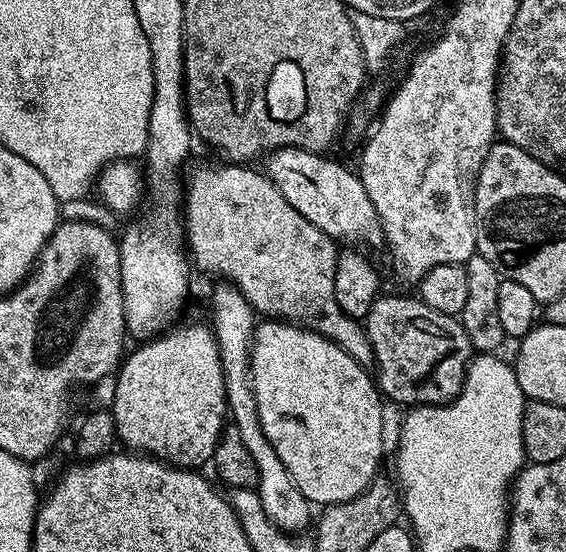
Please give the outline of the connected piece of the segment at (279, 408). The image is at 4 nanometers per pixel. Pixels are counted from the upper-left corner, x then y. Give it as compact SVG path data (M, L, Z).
M268 318L257 323L256 336L252 339L252 385L254 386L254 396L258 402L258 416L262 422L262 430L266 433L266 438L270 438L270 446L274 446L274 451L278 453L278 458L282 458L282 466L290 470L290 478L302 490L302 494L307 498L309 505L327 506L330 504L341 504L350 502L358 498L369 488L372 481L377 479L380 468L380 459L384 456L384 404L382 393L369 369L364 364L354 362L346 350L342 350L335 342L329 340L327 336L320 336L316 332L299 324L285 322L279 318Z

